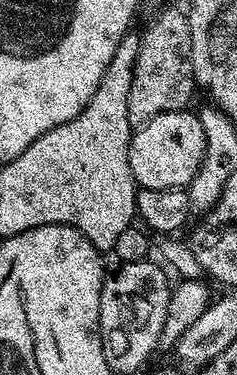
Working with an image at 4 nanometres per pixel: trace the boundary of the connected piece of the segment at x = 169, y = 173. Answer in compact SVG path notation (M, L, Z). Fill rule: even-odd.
M191 111L162 113L157 119L138 126L129 143L129 167L140 189L182 189L191 184L205 155L205 131L198 116Z

